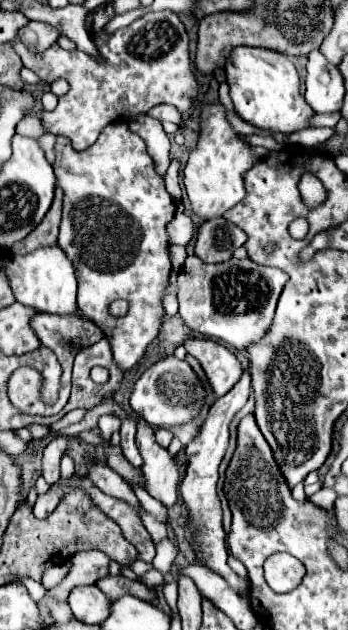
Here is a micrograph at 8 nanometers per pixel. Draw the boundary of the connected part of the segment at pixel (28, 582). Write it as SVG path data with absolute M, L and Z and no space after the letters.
M23 579L21 583L29 589L29 593L31 593L31 597L33 597L35 601L41 601L41 599L47 595L47 591L43 589L43 585L41 585L41 583L35 583L33 579Z

